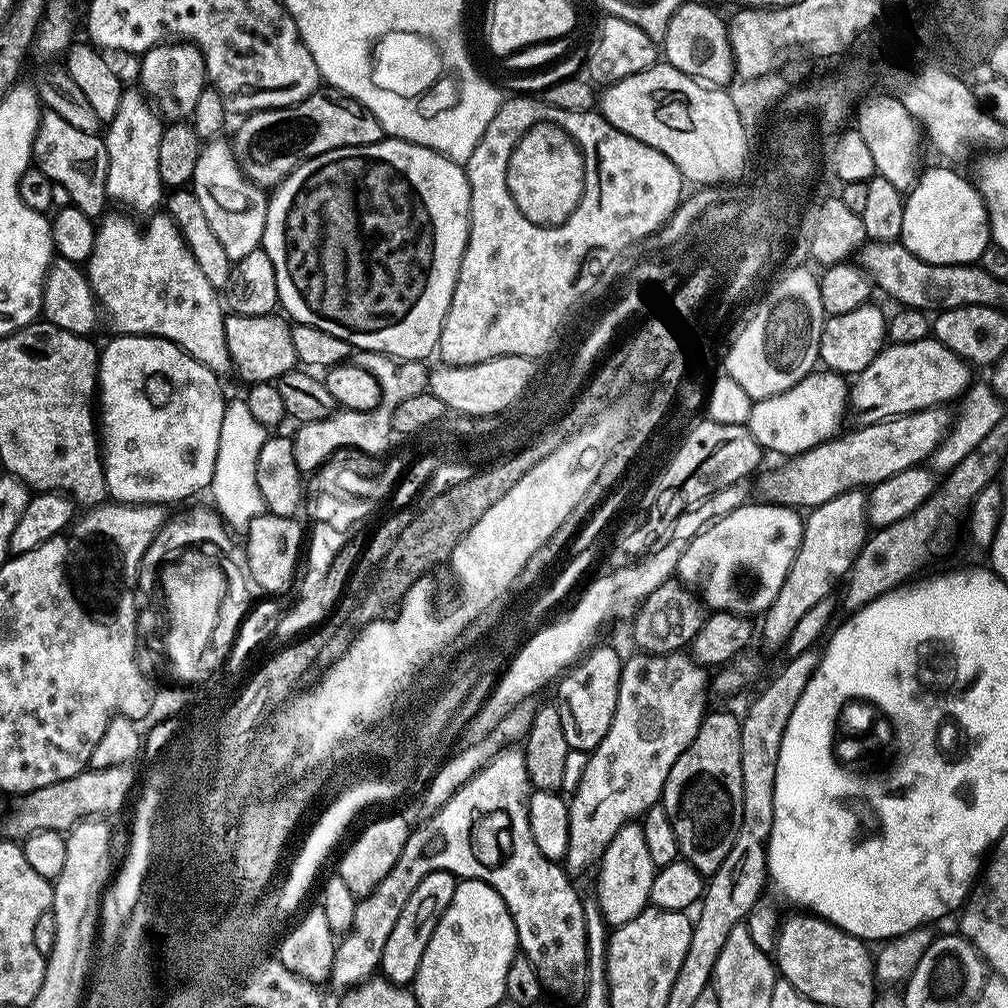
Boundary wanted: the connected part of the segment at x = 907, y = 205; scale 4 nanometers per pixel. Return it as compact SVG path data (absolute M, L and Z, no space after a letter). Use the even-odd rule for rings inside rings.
M928 168L919 173L918 179L907 193L902 214L902 234L899 243L910 254L922 258L931 264L974 264L980 255L990 248L990 229L988 210L984 200L971 179L962 180L952 168Z

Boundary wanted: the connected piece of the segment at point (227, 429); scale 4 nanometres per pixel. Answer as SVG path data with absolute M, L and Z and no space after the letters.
M244 398L239 400L229 399L224 406L222 414L222 434L218 438L218 458L214 466L210 493L216 499L215 511L220 514L229 529L247 529L248 523L261 515L264 500L258 490L256 481L256 467L258 454L262 450L266 439L266 428L261 425L250 409Z

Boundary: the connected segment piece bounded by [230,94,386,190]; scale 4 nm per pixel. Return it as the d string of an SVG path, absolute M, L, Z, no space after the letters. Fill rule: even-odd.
M320 95L307 96L302 102L285 108L270 108L267 112L253 112L241 119L244 121L241 122L236 137L231 137L230 143L232 152L236 155L236 161L252 183L259 184L265 190L271 190L280 181L285 180L304 160L314 158L318 154L326 154L330 150L338 150L346 146L366 146L385 139L386 133L382 130L378 118L374 118L374 114L367 112L357 100L347 98L331 100L328 96Z

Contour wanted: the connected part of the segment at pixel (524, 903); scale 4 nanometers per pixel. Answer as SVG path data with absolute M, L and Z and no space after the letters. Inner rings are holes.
M505 747L496 753L484 767L477 770L472 778L460 787L437 812L431 813L427 817L428 820L421 828L413 827L408 833L408 837L416 840L416 844L424 844L424 848L428 848L428 844L440 844L440 872L451 872L453 876L460 880L481 880L491 886L496 893L499 894L506 902L506 906L512 915L512 921L516 927L516 942L519 951L534 966L534 970L538 974L541 985L545 989L548 988L556 996L561 996L564 1000L583 1001L586 990L588 989L588 931L586 930L586 922L584 921L585 901L580 901L580 896L576 893L576 888L571 884L569 873L557 861L546 858L542 854L542 850L538 850L538 846L534 846L534 834L530 834L530 818L528 817L528 798L530 795L530 785L528 783L528 771L524 765L524 754L519 747Z

